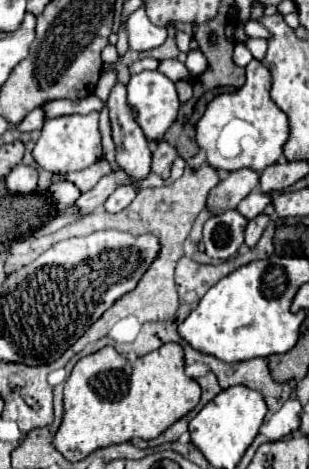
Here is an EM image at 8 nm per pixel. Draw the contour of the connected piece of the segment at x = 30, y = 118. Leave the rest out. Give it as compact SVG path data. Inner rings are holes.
M35 108L31 114L27 114L27 118L17 126L17 130L21 132L31 132L31 130L41 130L45 122L45 112L43 108Z

